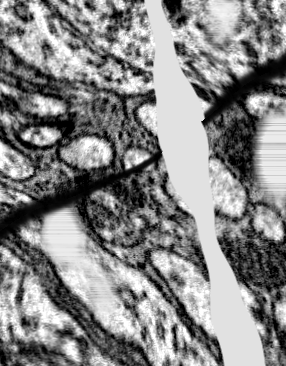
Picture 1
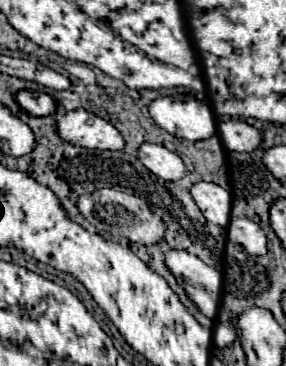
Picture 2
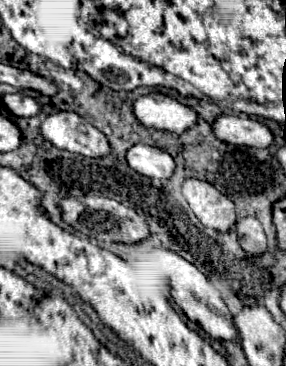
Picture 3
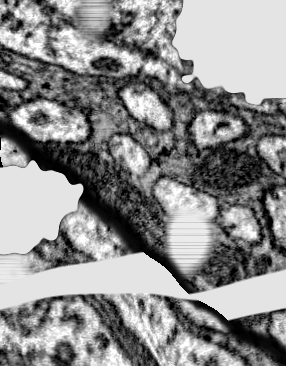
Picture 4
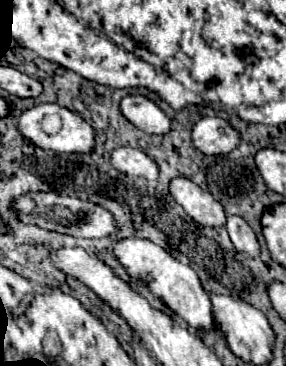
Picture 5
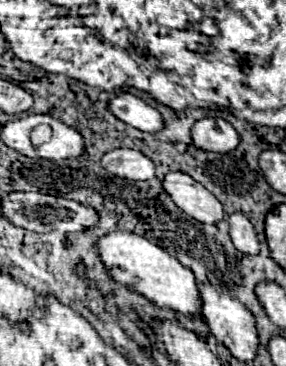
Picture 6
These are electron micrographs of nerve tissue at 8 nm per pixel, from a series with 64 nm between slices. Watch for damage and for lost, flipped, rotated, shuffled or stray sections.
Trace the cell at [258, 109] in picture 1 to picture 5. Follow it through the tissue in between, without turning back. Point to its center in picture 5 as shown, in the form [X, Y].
[212, 137]

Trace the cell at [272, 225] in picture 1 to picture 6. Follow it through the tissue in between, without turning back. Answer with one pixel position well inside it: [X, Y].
[242, 231]

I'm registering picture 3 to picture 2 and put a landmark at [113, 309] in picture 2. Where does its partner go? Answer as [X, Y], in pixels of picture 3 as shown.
[98, 303]

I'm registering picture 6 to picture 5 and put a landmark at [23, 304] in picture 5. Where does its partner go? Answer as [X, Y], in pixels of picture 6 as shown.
[24, 317]

